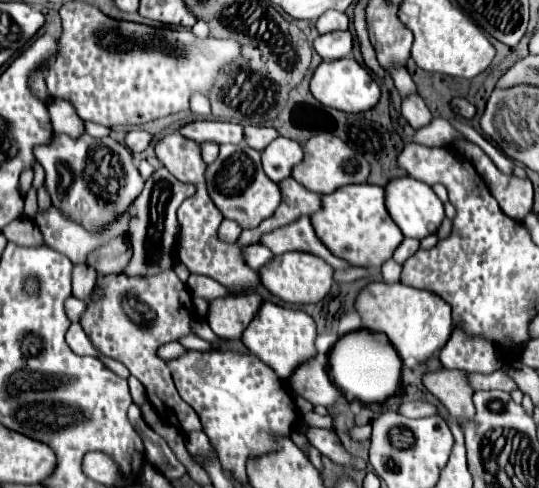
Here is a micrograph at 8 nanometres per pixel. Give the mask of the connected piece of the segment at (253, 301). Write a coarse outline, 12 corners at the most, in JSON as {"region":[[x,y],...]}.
{"region":[[261,297],[215,299],[207,323],[217,337],[241,339]]}

